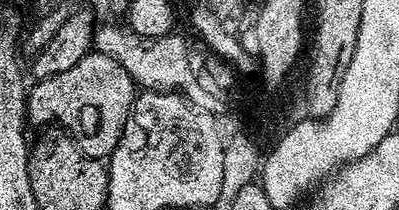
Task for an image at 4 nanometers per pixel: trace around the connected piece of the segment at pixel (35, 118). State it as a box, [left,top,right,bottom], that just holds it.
[25,50,138,158]

